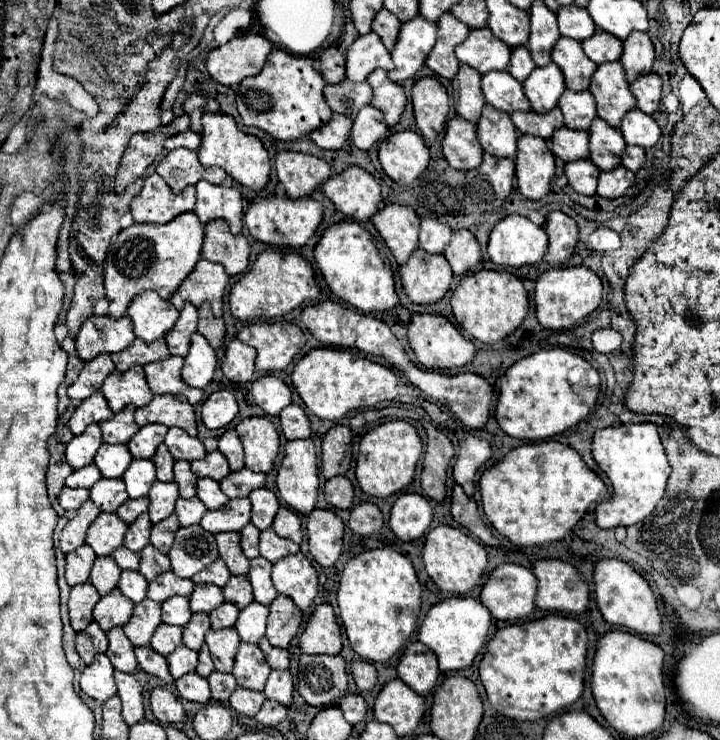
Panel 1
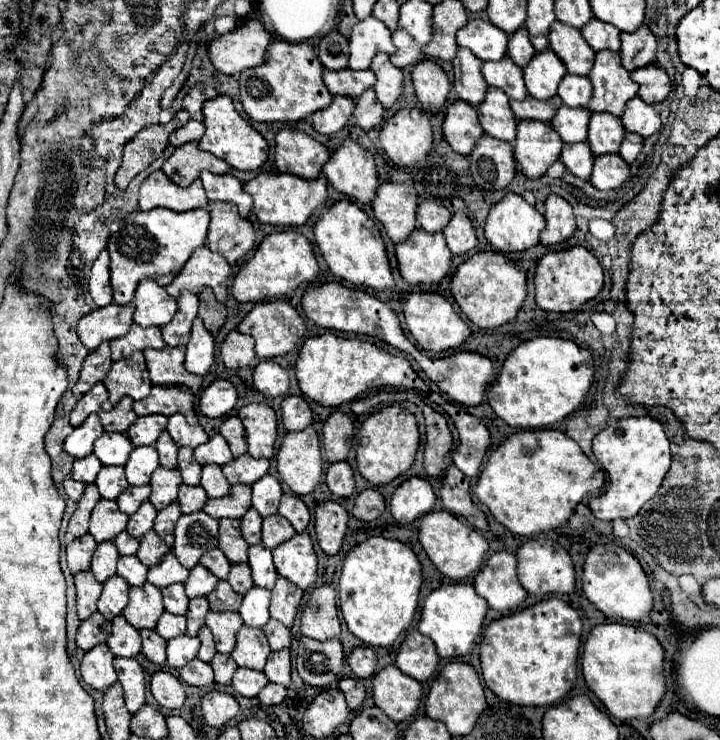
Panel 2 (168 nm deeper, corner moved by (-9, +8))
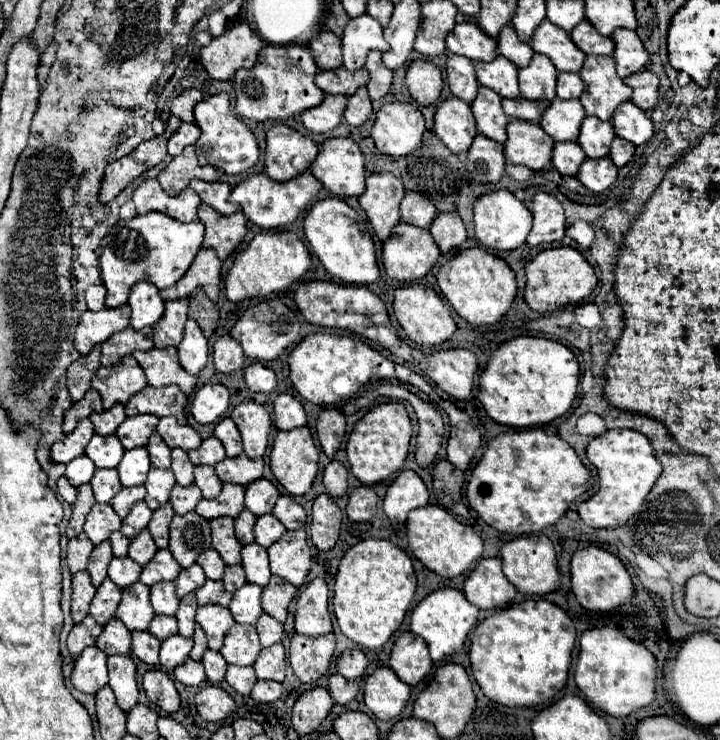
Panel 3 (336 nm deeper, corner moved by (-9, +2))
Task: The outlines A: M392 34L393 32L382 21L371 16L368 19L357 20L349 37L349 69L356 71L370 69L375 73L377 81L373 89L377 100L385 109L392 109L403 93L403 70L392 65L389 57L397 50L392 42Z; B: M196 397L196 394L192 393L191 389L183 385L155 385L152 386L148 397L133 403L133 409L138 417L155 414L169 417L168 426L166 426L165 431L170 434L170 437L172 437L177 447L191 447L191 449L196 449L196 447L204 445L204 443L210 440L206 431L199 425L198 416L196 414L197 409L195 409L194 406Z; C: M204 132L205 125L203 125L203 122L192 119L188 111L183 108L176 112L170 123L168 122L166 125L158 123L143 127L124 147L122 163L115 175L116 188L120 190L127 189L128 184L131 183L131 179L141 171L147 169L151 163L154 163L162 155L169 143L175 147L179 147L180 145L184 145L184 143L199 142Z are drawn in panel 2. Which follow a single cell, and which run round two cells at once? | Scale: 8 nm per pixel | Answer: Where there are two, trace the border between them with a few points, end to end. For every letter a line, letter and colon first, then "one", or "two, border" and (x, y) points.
A: two, border (388, 56), (384, 52), (378, 52), (372, 58), (370, 68)
B: two, border (169, 418), (175, 412), (179, 412), (189, 423), (198, 424)
C: two, border (190, 117), (168, 136), (169, 142)

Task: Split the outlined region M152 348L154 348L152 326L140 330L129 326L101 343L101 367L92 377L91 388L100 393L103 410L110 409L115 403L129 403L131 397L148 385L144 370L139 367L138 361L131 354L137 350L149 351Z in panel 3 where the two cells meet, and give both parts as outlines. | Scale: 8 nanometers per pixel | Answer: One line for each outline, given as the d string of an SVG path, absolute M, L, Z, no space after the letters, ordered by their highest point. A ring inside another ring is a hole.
M152 326L140 330L126 327L101 343L101 366L112 367L123 359L125 355L131 355L134 351L149 351L154 348Z
M125 355L112 367L99 367L91 380L91 388L100 393L103 410L110 409L115 403L129 403L129 399L136 395L138 391L142 391L146 385L148 385L146 374L144 374L144 370L139 367L138 361L132 355Z

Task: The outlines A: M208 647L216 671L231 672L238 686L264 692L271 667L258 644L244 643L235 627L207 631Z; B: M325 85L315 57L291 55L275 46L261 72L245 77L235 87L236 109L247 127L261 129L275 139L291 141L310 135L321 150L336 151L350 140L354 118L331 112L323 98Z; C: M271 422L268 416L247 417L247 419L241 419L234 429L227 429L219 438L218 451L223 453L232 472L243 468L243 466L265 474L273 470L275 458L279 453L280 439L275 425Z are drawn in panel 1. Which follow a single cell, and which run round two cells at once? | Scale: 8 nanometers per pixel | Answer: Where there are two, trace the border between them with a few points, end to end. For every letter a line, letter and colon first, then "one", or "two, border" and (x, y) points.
A: two, border (241, 641), (235, 649), (231, 671)
B: two, border (332, 112), (329, 120), (308, 134)
C: two, border (235, 428), (234, 430), (243, 449), (244, 465)

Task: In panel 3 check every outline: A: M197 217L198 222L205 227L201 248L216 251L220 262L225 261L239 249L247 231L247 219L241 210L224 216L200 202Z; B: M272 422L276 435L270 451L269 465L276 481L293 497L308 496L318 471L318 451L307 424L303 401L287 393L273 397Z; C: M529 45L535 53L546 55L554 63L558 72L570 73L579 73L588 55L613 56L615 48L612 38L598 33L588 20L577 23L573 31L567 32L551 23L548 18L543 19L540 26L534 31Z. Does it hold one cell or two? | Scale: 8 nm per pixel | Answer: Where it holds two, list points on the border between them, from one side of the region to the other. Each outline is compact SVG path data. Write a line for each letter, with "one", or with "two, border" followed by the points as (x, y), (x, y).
A: one
B: two, border (305, 426), (298, 426), (289, 430), (276, 430)
C: two, border (569, 32), (569, 38), (586, 56)

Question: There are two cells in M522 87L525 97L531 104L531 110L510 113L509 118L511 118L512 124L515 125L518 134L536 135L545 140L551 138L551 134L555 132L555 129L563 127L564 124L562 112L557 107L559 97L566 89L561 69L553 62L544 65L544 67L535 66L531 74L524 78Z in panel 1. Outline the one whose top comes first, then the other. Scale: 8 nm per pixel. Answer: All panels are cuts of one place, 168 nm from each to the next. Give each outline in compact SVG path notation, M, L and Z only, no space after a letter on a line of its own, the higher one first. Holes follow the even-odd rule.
M555 63L535 66L531 74L522 82L523 93L535 113L547 113L557 107L559 97L565 91L563 73Z
M555 107L547 113L535 113L535 111L513 111L509 114L512 124L515 125L518 134L536 135L542 139L551 138L555 129L563 127L564 119L559 107Z

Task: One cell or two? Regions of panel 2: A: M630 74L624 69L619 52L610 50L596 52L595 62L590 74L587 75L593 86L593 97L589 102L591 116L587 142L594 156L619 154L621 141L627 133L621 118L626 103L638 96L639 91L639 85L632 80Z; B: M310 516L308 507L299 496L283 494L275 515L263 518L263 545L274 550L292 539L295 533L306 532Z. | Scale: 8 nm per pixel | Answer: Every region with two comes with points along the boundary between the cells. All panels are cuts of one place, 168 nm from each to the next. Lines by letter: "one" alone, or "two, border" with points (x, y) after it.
A: two, border (591, 112), (606, 111), (620, 118)
B: two, border (276, 512), (287, 521), (296, 532)

